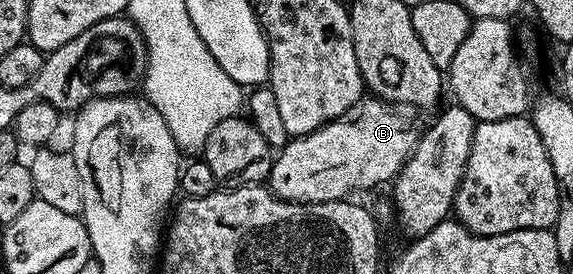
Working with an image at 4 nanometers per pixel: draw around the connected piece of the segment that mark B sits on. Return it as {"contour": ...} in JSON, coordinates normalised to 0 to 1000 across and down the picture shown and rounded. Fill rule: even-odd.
{"contour":[[[634,354],[611,401],[579,449],[567,449],[536,493],[508,504],[499,533],[476,569],[468,679],[478,712],[504,741],[588,741],[602,730],[609,697],[639,697],[644,682],[679,672],[695,642],[696,617],[716,584],[733,504],[723,434],[700,387],[675,376],[658,354]]]}

